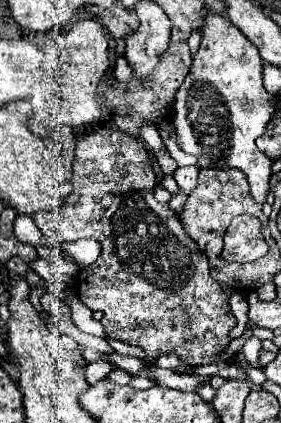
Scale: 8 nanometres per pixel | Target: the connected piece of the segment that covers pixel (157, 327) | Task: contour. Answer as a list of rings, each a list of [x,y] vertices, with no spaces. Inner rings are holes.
[[[103,125],[77,137],[73,193],[69,195],[69,201],[61,207],[57,217],[55,211],[41,211],[33,215],[33,221],[45,237],[57,237],[58,243],[95,237],[103,245],[97,263],[79,271],[77,295],[91,311],[103,313],[101,325],[111,339],[141,347],[147,353],[147,365],[157,361],[159,353],[171,351],[175,351],[187,365],[215,363],[219,361],[219,353],[229,345],[229,331],[237,325],[237,319],[229,309],[227,297],[209,277],[207,257],[185,233],[177,213],[153,197],[157,177],[145,143],[139,137],[115,129],[117,127],[113,125]]]

